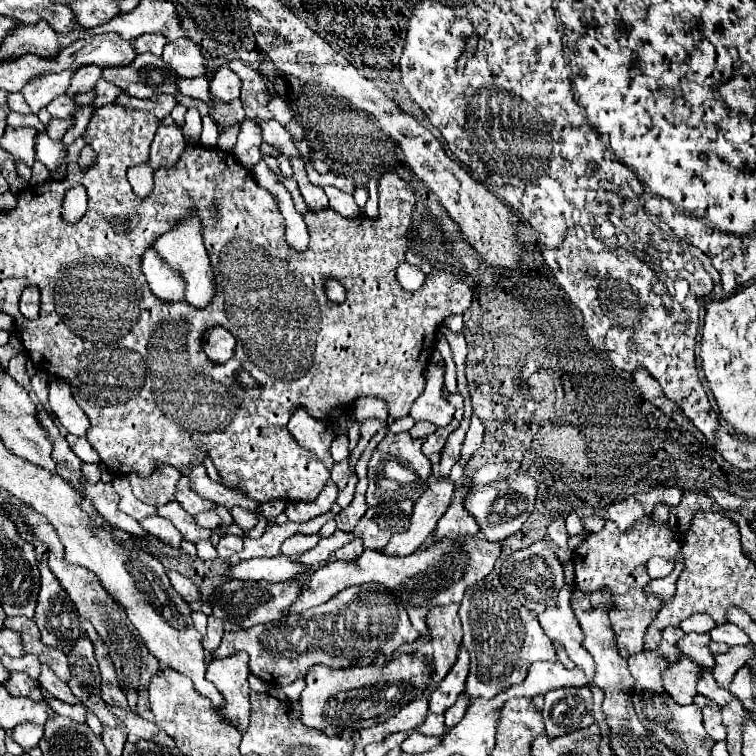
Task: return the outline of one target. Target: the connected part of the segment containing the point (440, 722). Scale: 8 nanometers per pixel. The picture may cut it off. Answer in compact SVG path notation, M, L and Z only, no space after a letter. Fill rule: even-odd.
M428 713L426 721L416 729L418 733L424 733L424 735L434 735L434 737L442 737L446 733L446 725L444 725L444 715L434 715L434 713Z

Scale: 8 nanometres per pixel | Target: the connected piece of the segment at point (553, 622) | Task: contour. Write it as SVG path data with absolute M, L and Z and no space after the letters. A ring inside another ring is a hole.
M566 583L556 599L556 605L548 607L544 613L538 615L538 621L544 629L544 633L552 639L558 641L568 657L582 667L582 671L588 677L588 685L592 685L594 679L594 659L590 657L590 653L586 653L586 649L582 649L582 629L578 627L578 621L574 619L572 607L570 607L570 585Z

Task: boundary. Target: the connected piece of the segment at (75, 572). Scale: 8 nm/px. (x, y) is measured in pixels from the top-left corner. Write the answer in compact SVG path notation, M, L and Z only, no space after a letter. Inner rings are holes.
M20 503L18 505L20 515L24 517L24 521L32 527L32 533L48 547L50 557L48 557L48 565L54 571L54 575L58 577L58 581L62 583L62 587L68 591L72 603L76 605L76 611L80 617L88 619L98 635L104 639L104 643L110 649L110 657L114 661L116 673L118 673L118 681L122 685L122 691L126 693L128 699L128 709L132 709L138 715L144 715L150 711L150 701L148 701L148 683L154 677L154 673L160 673L160 661L156 661L156 657L146 649L146 645L142 643L142 639L138 637L138 631L134 629L134 625L130 623L130 619L126 617L124 609L118 609L118 603L112 597L106 597L106 589L102 589L102 583L98 583L98 577L94 577L94 573L78 567L78 565L70 565L64 559L62 553L62 543L58 541L58 535L54 533L52 525L38 513L34 513L34 509L30 509L28 505Z

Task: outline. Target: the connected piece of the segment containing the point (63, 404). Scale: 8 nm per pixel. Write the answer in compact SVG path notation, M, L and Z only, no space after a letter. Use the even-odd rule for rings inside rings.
M50 377L50 407L56 413L58 421L68 429L72 435L86 435L90 423L86 413L74 401L68 383L58 377Z

